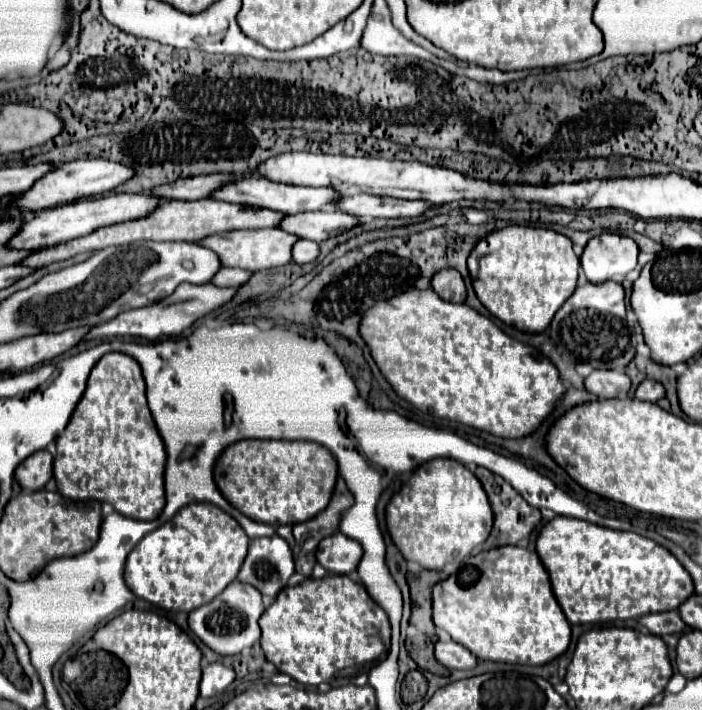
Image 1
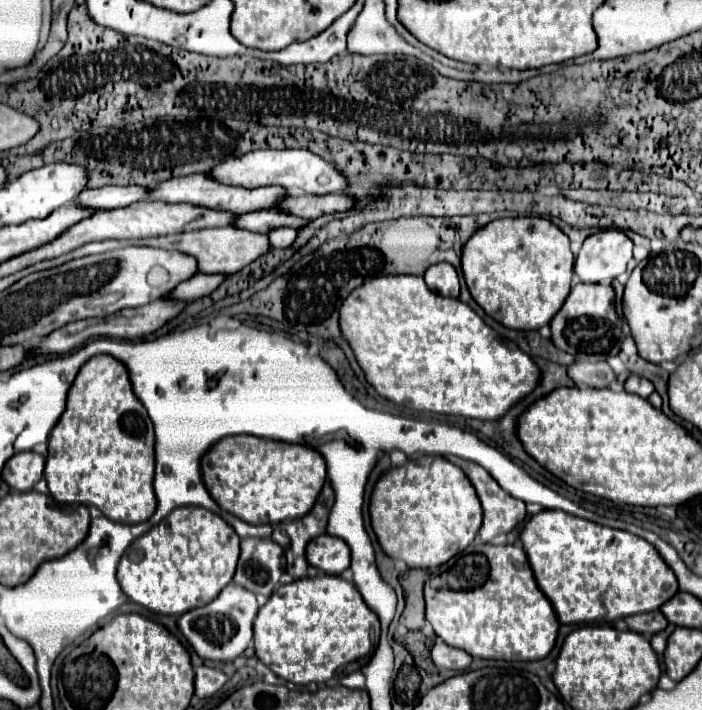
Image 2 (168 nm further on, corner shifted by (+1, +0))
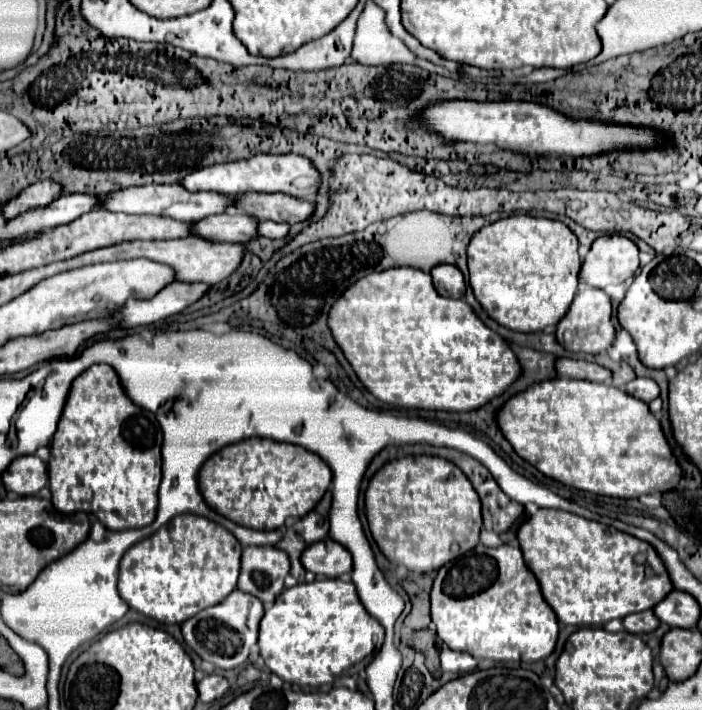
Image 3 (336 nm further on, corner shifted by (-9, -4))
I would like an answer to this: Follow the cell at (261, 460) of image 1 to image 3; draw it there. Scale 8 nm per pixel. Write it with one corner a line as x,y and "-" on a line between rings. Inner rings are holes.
250,437
226,445
218,453
214,453
202,465
198,481
206,503
226,519
238,525
246,525
250,529
280,529
288,517
302,517
306,515
306,511
312,511
318,505
318,499
322,499
322,495
332,483
332,469
318,455
298,445
278,443
262,437

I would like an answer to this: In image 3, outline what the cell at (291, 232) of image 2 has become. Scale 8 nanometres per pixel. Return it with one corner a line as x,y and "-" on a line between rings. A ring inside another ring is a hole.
262,221
258,225
258,233
262,237
268,237
268,239
284,239
290,231
290,225
286,223
274,223
274,221

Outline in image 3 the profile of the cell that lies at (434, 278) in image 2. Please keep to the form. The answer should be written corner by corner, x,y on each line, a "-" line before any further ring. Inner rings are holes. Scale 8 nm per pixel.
438,265
434,267
434,271
430,271
432,279
434,279
434,287
442,297
450,297
450,299
462,299
466,293
466,283
464,283
464,275
458,267
454,265

